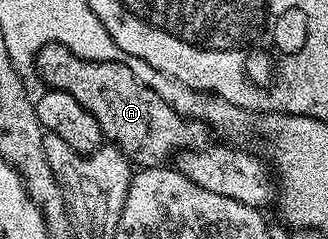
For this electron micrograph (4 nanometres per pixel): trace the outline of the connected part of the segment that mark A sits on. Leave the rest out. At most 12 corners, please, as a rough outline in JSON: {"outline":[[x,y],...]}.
{"outline":[[46,44],[35,68],[139,168],[208,147],[123,60]]}

